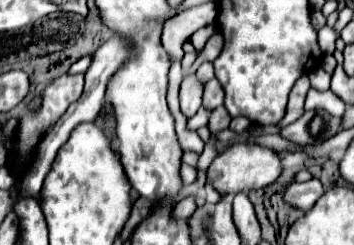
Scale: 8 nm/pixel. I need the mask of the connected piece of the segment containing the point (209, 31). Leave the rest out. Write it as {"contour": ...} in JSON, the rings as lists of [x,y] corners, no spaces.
{"contour":[[[214,22],[208,26],[203,27],[196,31],[191,37],[190,41],[196,50],[203,49],[207,40],[215,33],[218,32],[217,24]]]}

